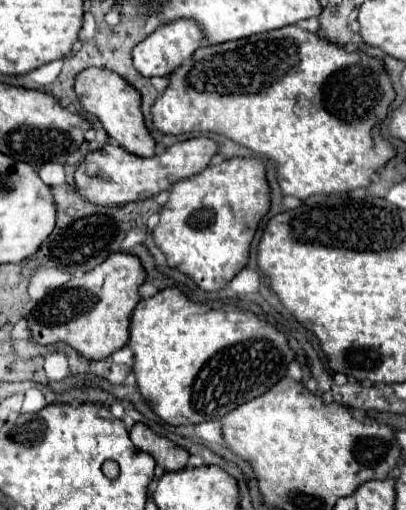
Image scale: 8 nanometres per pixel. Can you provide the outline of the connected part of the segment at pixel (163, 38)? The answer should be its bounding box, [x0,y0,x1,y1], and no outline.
[133,18,205,76]

